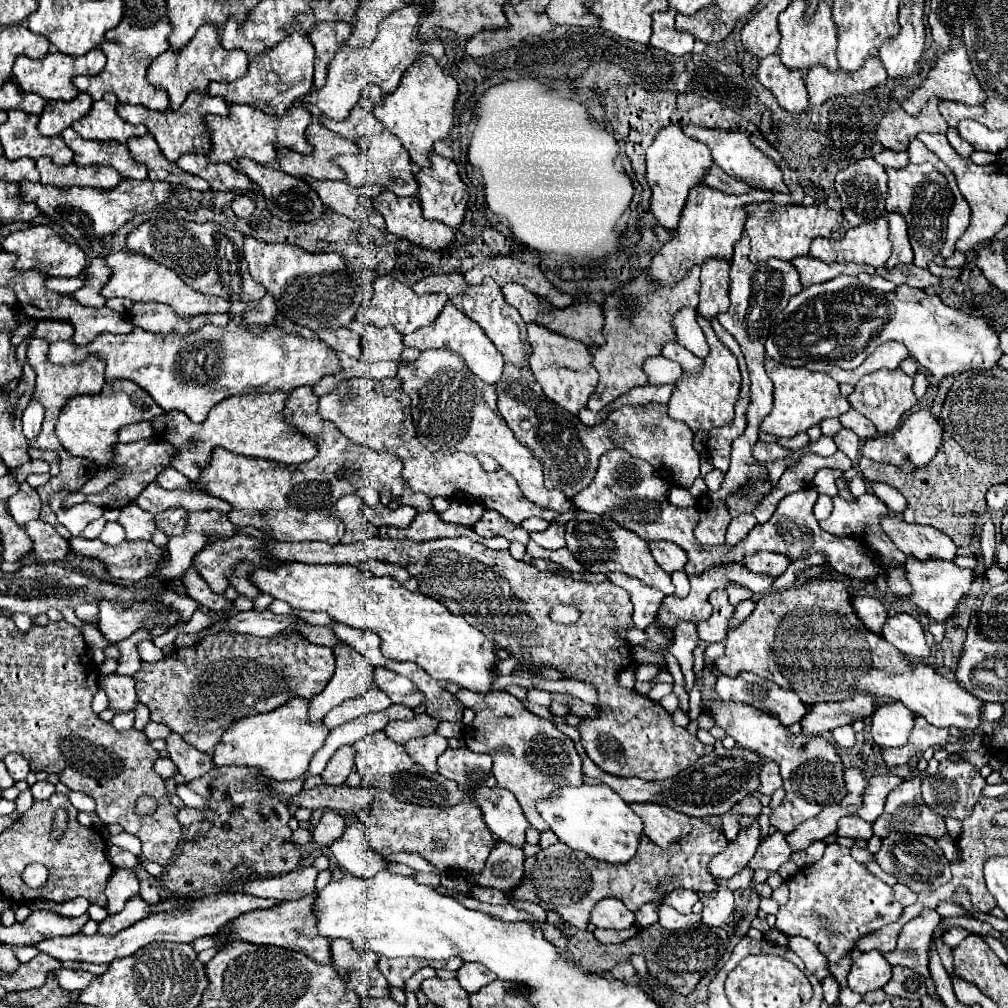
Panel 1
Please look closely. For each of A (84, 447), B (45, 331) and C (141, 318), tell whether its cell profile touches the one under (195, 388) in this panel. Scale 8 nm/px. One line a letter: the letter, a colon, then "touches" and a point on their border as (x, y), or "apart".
A: touches (142, 388)
B: touches (59, 340)
C: touches (183, 334)

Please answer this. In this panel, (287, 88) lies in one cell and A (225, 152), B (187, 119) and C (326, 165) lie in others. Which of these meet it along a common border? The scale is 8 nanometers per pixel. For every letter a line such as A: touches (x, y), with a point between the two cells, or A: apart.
A: touches (262, 111)
B: touches (218, 96)
C: apart

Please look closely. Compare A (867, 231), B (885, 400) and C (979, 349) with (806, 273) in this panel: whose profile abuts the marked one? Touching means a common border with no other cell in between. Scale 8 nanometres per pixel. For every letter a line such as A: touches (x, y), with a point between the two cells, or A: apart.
A: touches (842, 261)
B: apart
C: touches (831, 280)

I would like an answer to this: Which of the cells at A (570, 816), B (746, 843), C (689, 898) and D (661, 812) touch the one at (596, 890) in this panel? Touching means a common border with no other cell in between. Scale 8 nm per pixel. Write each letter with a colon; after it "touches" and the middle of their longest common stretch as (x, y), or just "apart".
A: touches (601, 860)
B: touches (712, 859)
C: touches (680, 887)
D: touches (671, 844)

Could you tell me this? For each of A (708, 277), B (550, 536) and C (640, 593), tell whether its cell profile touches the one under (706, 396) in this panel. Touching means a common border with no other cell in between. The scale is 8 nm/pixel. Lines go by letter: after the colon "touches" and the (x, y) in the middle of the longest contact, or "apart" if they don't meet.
A: touches (704, 318)
B: apart
C: apart

